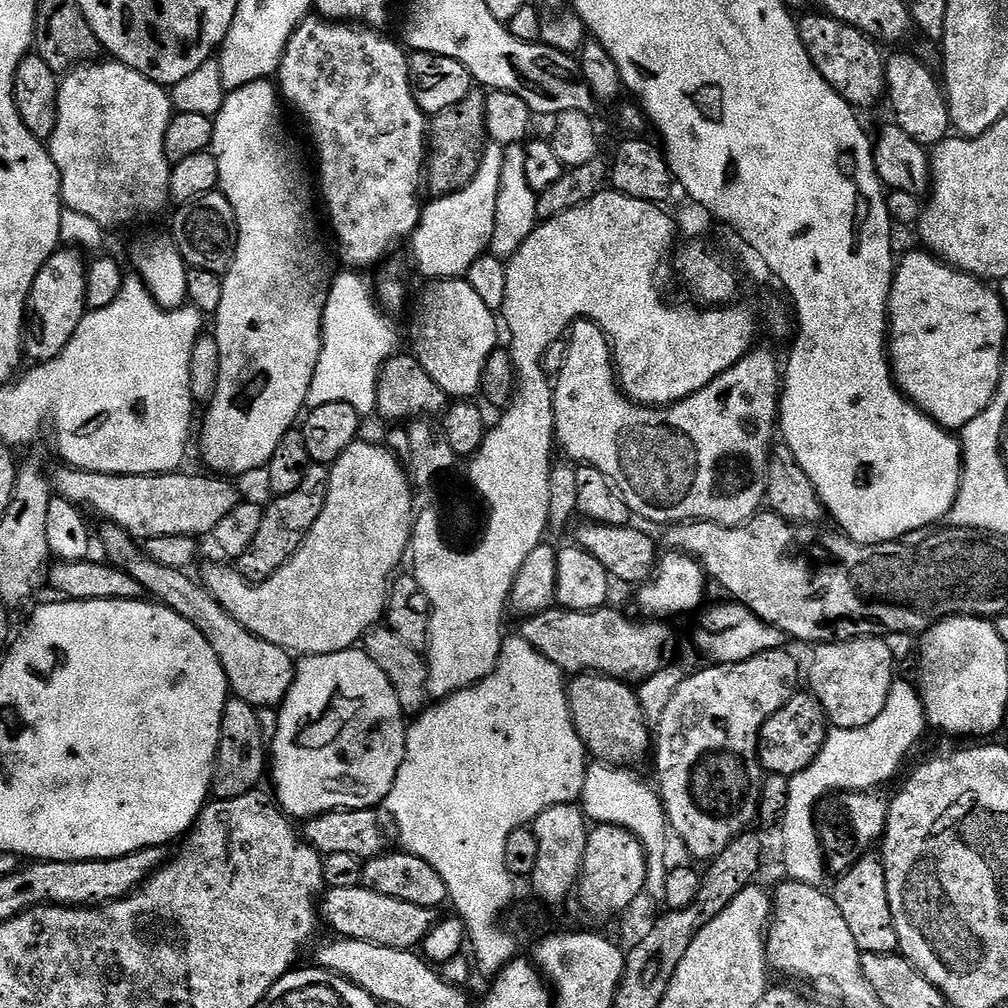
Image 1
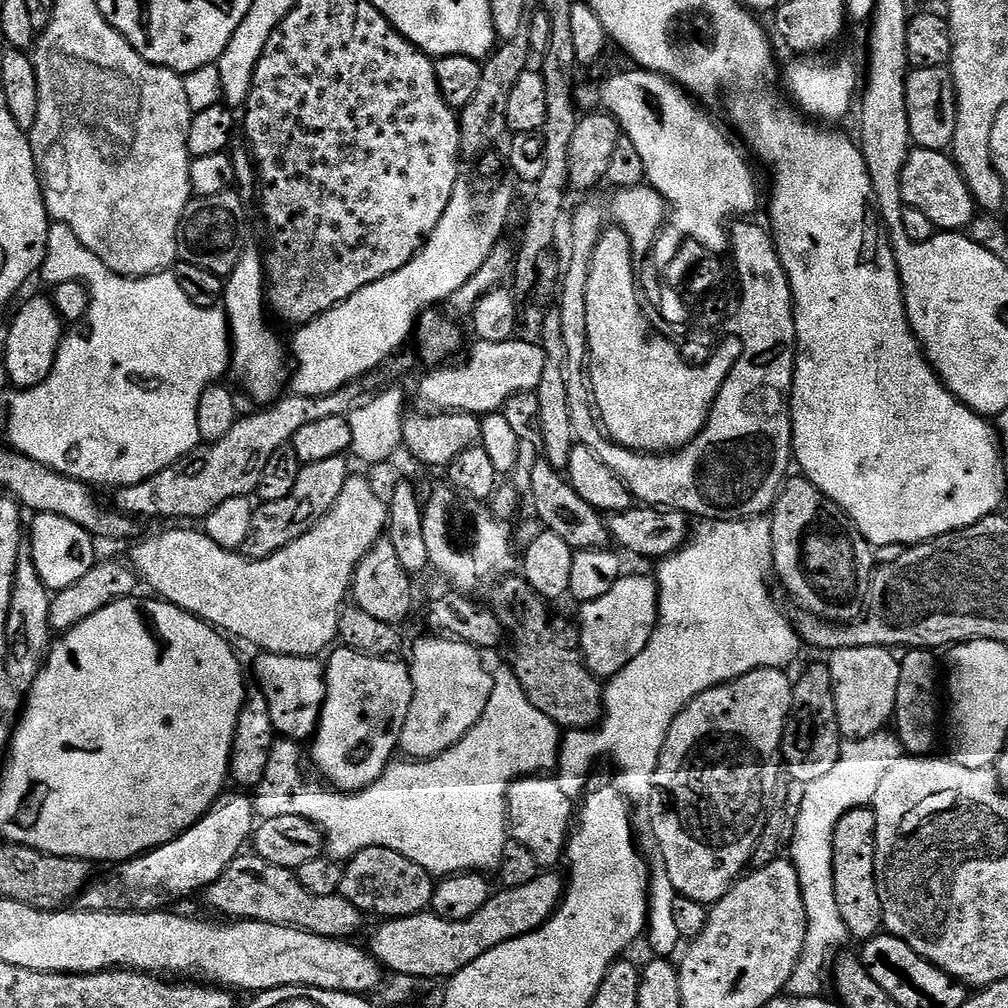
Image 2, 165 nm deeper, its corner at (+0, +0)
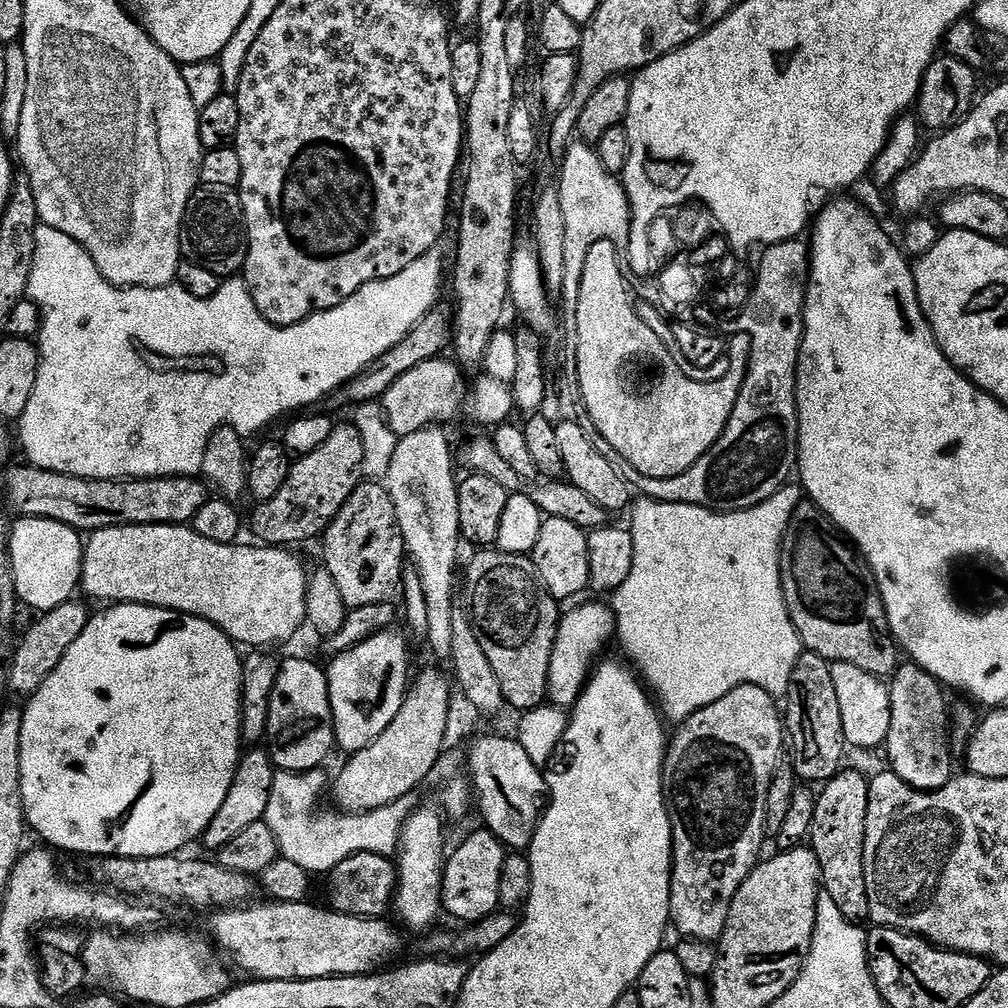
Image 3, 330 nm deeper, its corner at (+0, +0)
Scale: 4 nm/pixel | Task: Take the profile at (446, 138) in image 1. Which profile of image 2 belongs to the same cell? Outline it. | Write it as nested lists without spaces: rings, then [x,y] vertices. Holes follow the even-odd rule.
[[[517,34],[514,39],[501,43],[483,61],[482,82],[478,86],[478,94],[474,94],[472,101],[458,112],[460,151],[465,157],[483,157],[491,149],[488,147],[506,132],[506,106],[510,102],[510,90],[514,90],[514,82],[518,82],[520,75],[529,67],[528,56],[530,57],[530,49],[527,35]]]

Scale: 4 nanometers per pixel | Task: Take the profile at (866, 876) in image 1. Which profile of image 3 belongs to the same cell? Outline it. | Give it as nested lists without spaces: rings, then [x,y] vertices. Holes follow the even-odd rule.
[[[841,770],[819,789],[810,833],[812,853],[820,863],[823,895],[834,898],[838,910],[848,920],[869,919],[870,898],[866,898],[864,843],[866,842],[866,810],[869,777],[860,772]]]

